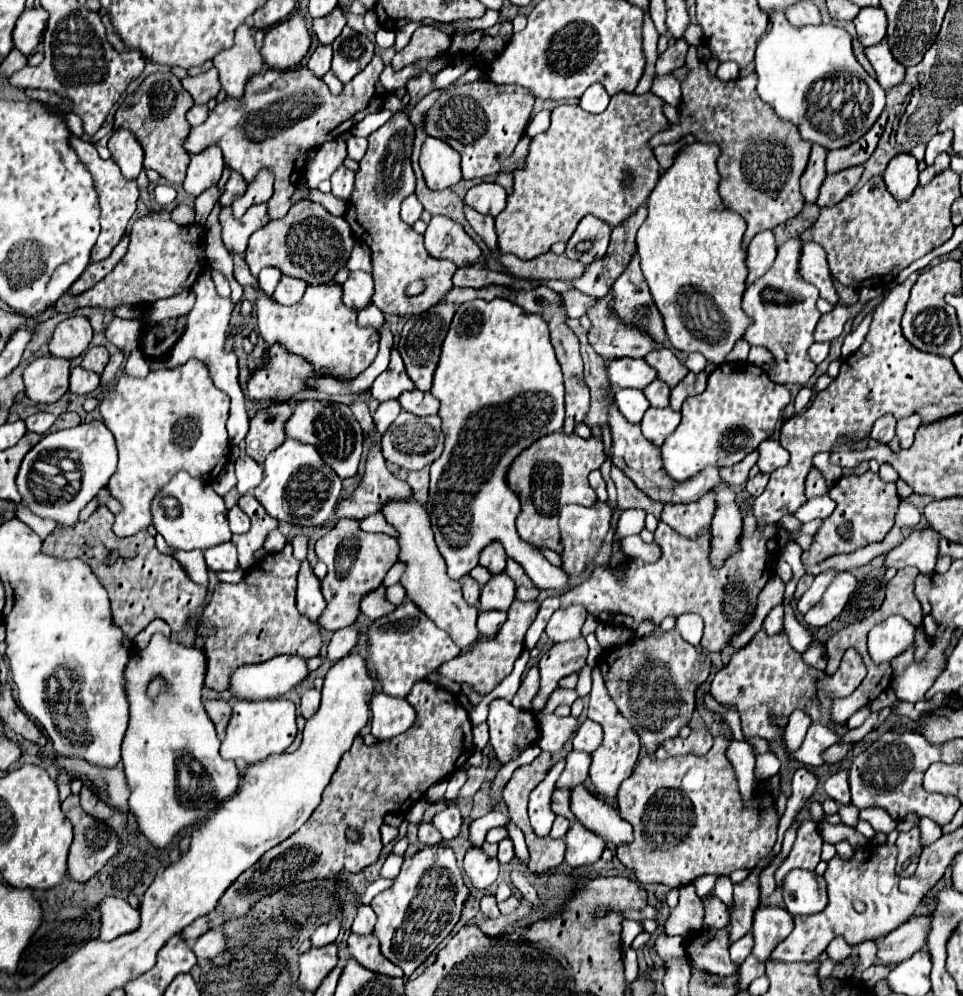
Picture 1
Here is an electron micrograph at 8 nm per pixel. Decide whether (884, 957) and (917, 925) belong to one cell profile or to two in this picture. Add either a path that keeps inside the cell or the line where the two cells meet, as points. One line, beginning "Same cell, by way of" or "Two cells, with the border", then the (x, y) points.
Same cell, by way of (914, 937)

